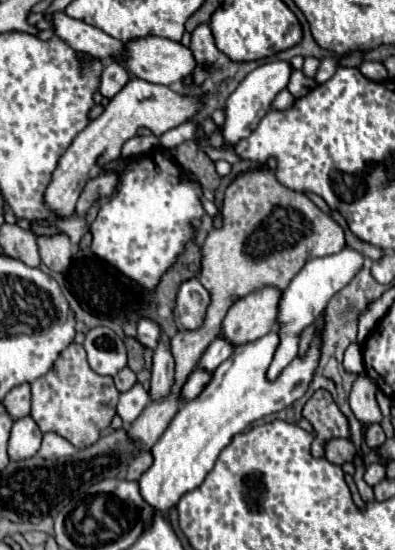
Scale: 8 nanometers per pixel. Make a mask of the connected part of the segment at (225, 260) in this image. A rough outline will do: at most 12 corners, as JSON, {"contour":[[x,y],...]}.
{"contour":[[268,167],[226,189],[202,243],[204,325],[170,341],[176,385],[126,433],[148,451],[236,297],[286,289],[344,229]]}

